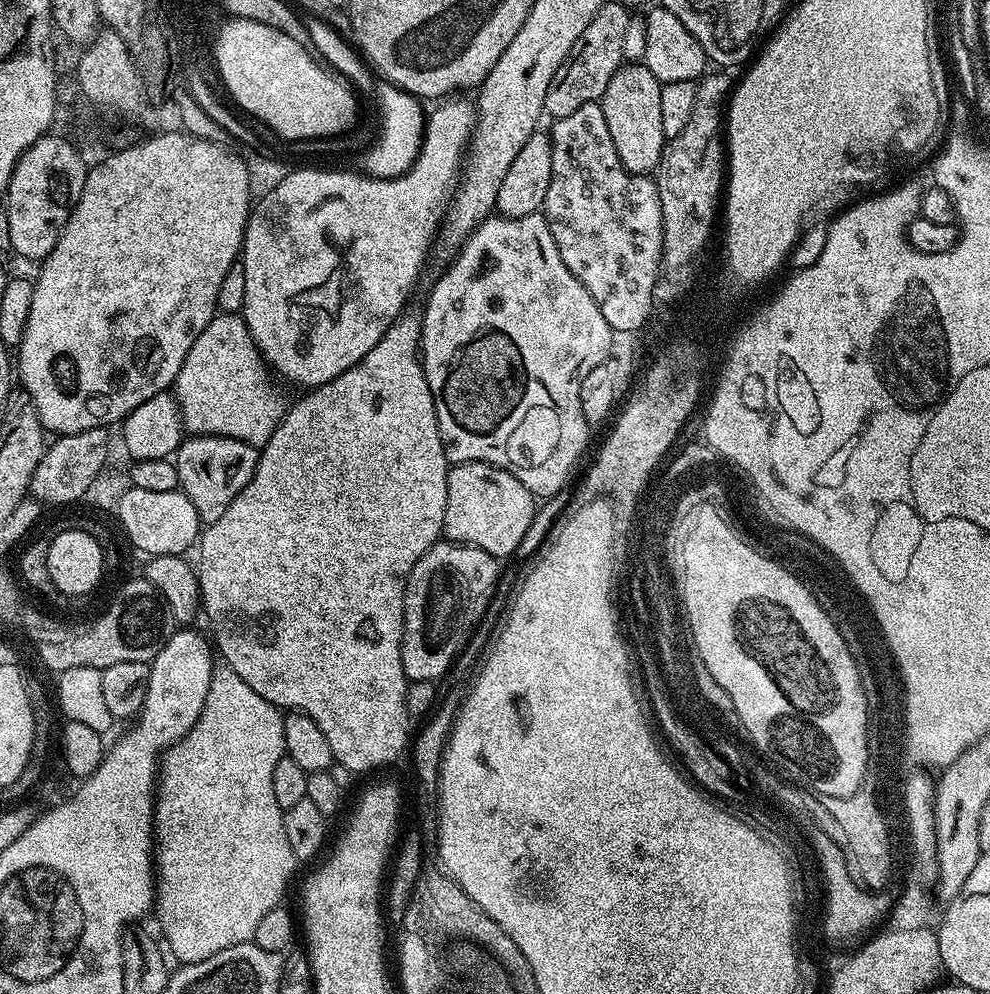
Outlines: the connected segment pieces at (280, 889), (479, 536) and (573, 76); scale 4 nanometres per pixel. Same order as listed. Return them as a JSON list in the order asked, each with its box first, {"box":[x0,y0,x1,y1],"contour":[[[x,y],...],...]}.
[{"box":[154,666,298,965],"contour":[[[220,666],[213,671],[210,690],[206,694],[206,702],[202,706],[202,714],[198,722],[181,740],[164,749],[158,765],[158,787],[154,805],[154,872],[156,898],[154,916],[160,919],[160,928],[164,931],[164,940],[168,943],[167,951],[180,959],[181,965],[197,964],[230,946],[246,944],[252,940],[254,930],[258,930],[258,922],[262,922],[270,910],[281,907],[284,891],[292,880],[292,871],[298,868],[298,862],[290,850],[290,841],[286,839],[284,825],[284,809],[278,806],[274,798],[274,766],[278,766],[284,750],[284,716],[281,709],[274,707],[262,694],[250,690],[238,674],[227,666]]]},{"box":[443,462,537,558],"contour":[[[474,462],[473,464],[458,464],[448,469],[448,481],[446,482],[446,514],[444,515],[444,531],[443,535],[454,544],[468,544],[472,548],[478,550],[486,550],[486,554],[497,558],[505,558],[511,554],[519,553],[519,543],[529,530],[532,520],[537,519],[536,512],[537,501],[534,499],[530,490],[526,490],[526,486],[522,486],[522,482],[518,482],[518,478],[514,478],[514,474],[510,474],[505,468],[496,468],[493,464],[483,464],[482,462]]]},{"box":[544,2,630,121],"contour":[[[605,2],[595,18],[582,30],[582,36],[570,50],[568,57],[558,66],[554,78],[550,82],[550,90],[546,90],[544,111],[553,121],[566,118],[566,114],[574,114],[578,106],[599,102],[604,97],[606,86],[610,86],[610,78],[625,63],[622,54],[622,42],[626,42],[626,26],[630,12],[623,3]]]}]

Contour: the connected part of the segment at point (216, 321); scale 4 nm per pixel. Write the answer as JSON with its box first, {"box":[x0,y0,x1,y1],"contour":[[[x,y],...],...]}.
{"box":[174,314,286,449],"contour":[[[217,314],[212,321],[198,334],[190,354],[186,354],[186,362],[182,362],[182,370],[178,370],[178,378],[174,385],[174,395],[178,405],[180,419],[189,433],[198,436],[225,436],[238,442],[246,442],[250,447],[259,449],[274,434],[286,411],[286,403],[280,392],[268,381],[270,369],[264,362],[264,356],[250,330],[244,324],[243,315]]]}

